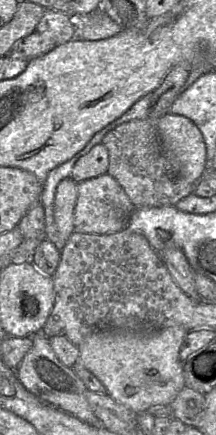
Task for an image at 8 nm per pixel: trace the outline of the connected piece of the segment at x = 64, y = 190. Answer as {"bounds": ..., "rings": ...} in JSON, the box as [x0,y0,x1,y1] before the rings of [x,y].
{"bounds":[54,179,77,243],"rings":[[[72,179],[62,180],[54,198],[54,221],[59,237],[66,243],[74,232],[74,209],[77,200],[77,186]]]}

